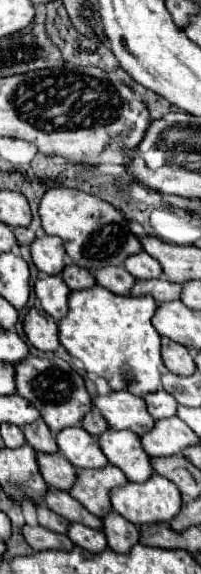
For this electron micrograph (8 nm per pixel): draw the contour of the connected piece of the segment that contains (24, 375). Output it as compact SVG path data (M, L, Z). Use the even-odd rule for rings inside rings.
M28 356L20 364L16 364L16 392L40 412L42 420L54 434L70 426L80 426L82 418L94 408L84 378L68 362L56 356L54 358Z

